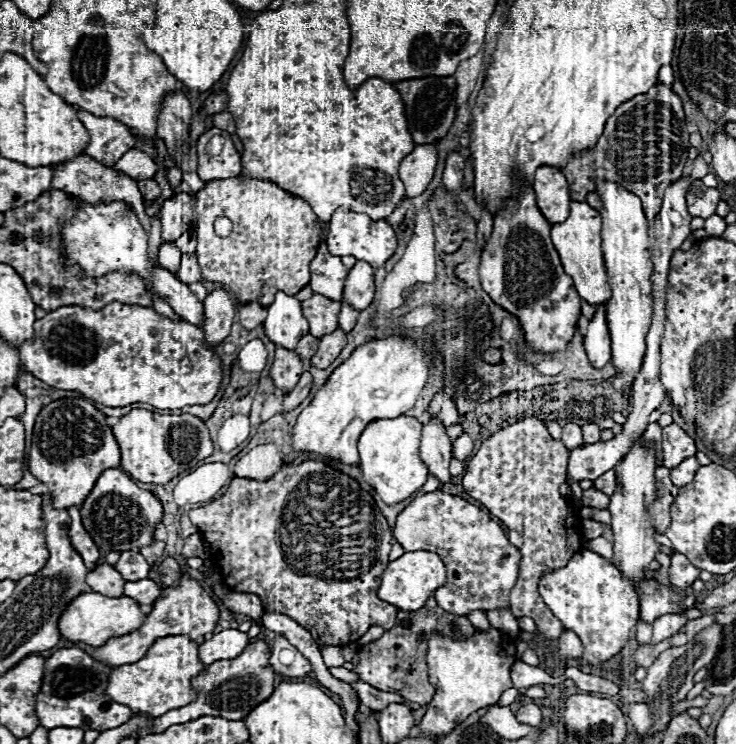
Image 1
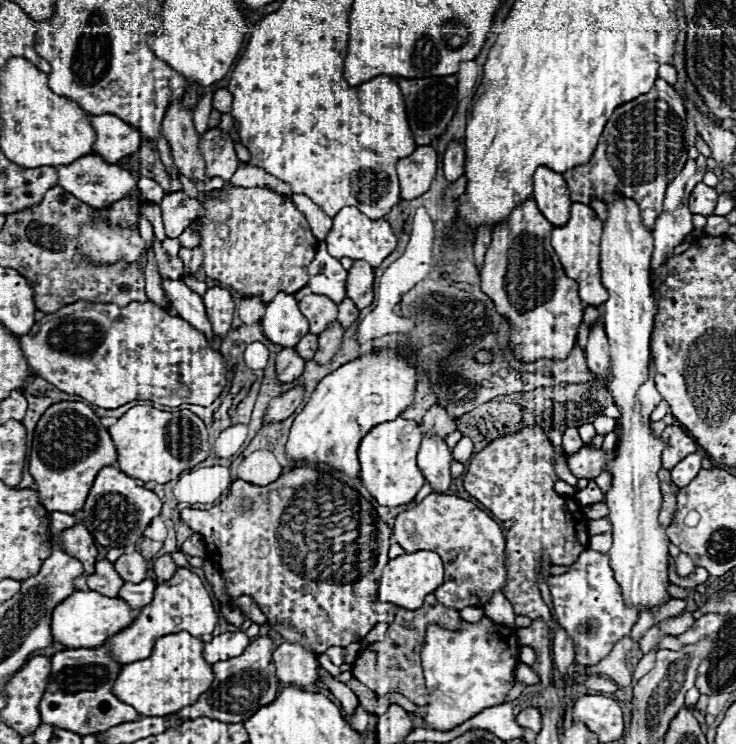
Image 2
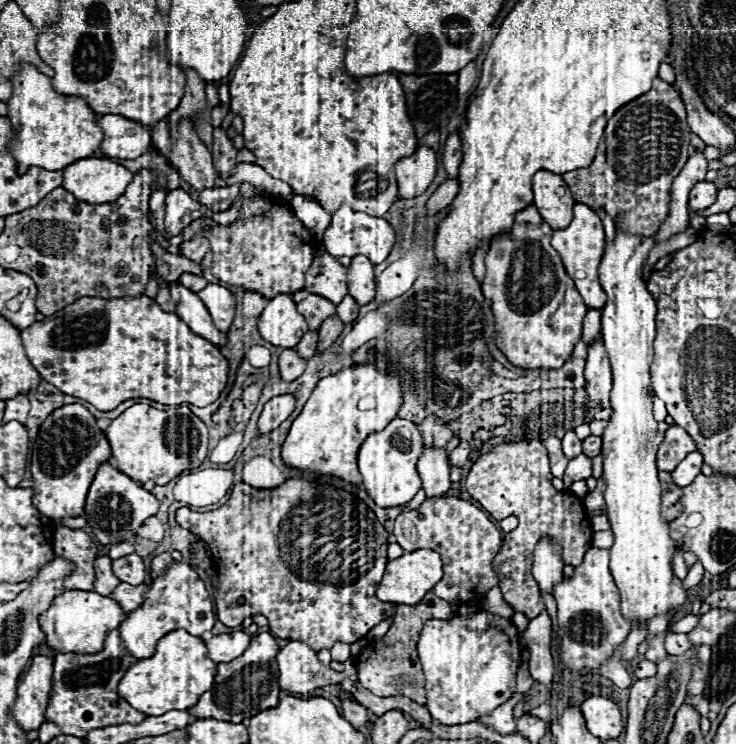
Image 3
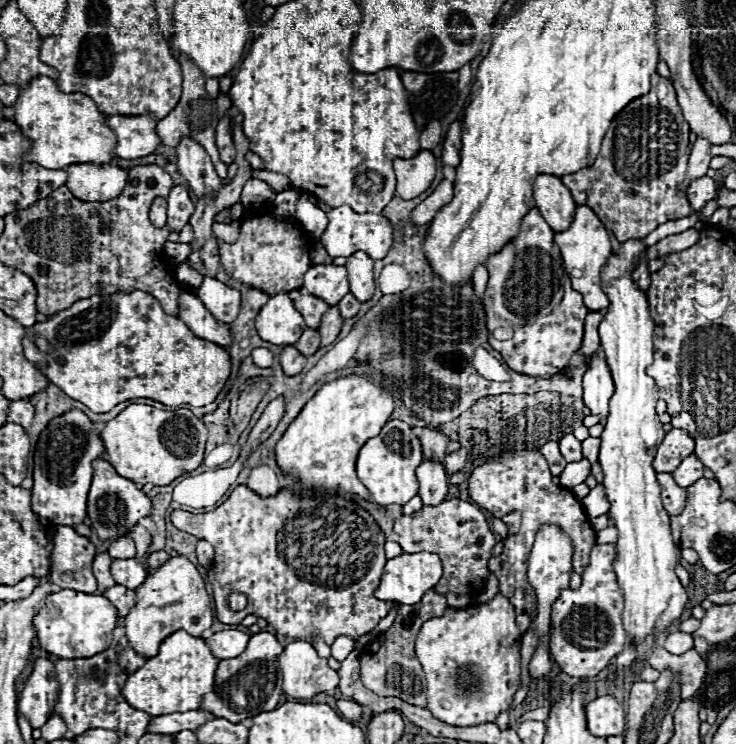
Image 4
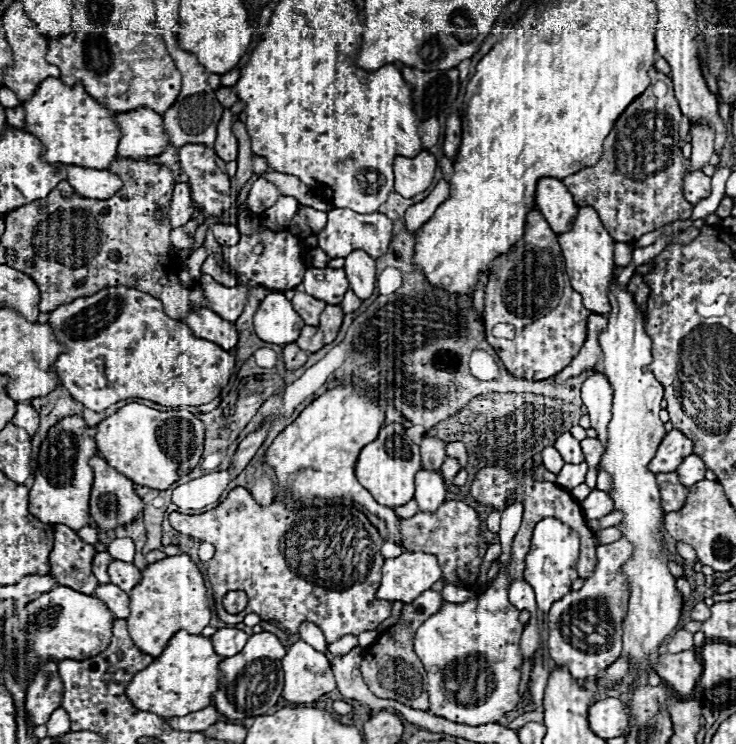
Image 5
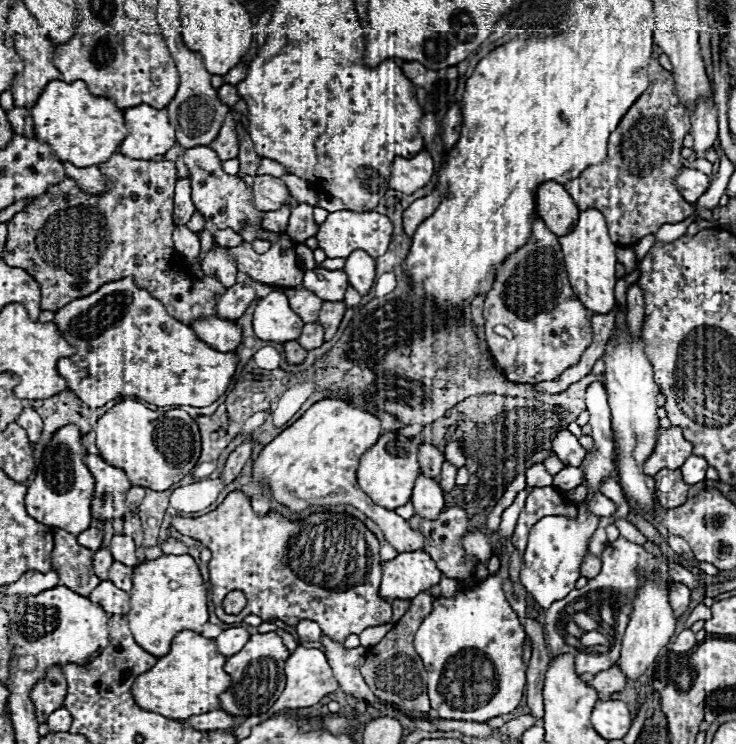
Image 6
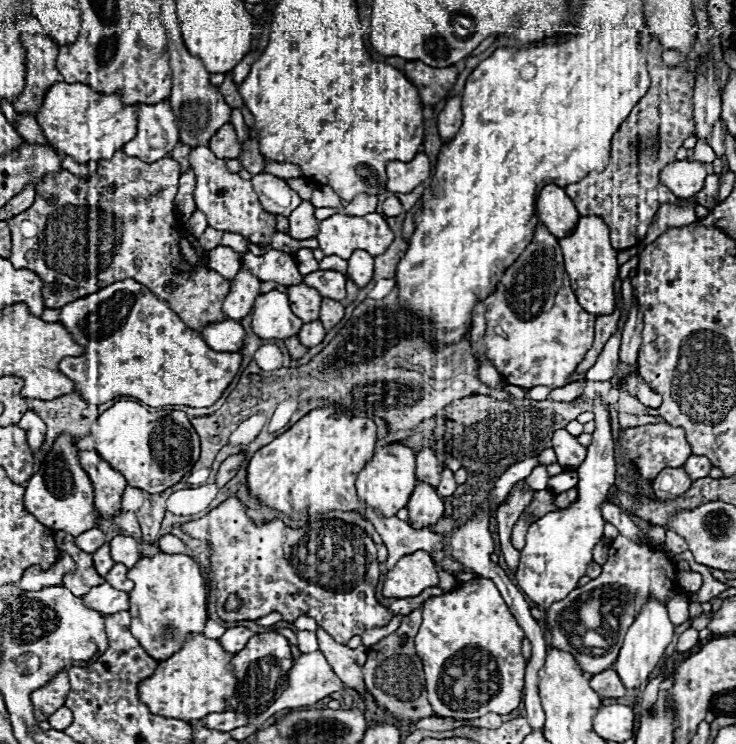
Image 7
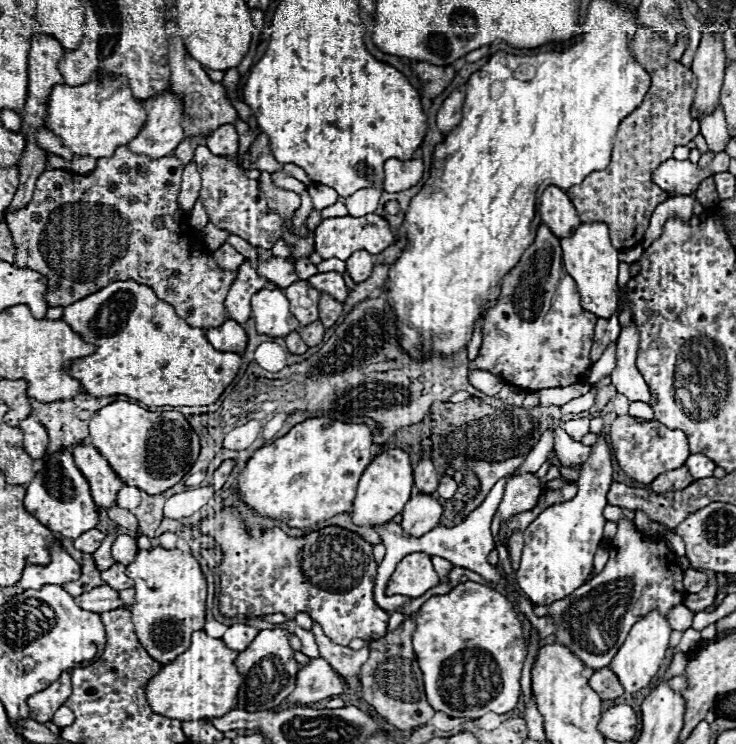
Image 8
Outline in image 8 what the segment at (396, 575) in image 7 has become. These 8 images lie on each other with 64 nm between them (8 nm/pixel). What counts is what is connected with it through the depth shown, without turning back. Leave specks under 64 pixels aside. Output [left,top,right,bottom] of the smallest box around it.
[386,552,440,598]

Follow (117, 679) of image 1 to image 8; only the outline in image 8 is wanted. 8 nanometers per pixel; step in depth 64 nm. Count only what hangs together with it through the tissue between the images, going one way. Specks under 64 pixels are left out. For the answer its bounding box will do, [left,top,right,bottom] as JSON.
[146,630,242,722]

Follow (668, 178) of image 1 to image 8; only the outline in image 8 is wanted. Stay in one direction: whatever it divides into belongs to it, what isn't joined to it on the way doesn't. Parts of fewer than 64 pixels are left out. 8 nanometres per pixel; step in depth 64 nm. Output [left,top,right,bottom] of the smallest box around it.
[566,26,700,250]

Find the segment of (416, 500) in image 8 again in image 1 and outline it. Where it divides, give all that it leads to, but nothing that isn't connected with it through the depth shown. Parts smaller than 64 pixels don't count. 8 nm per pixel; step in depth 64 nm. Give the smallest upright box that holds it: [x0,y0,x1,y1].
[420,420,452,486]

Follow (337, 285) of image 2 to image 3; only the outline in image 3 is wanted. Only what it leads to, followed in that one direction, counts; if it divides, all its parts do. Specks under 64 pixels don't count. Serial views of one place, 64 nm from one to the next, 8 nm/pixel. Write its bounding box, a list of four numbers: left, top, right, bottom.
[306,252,348,304]

